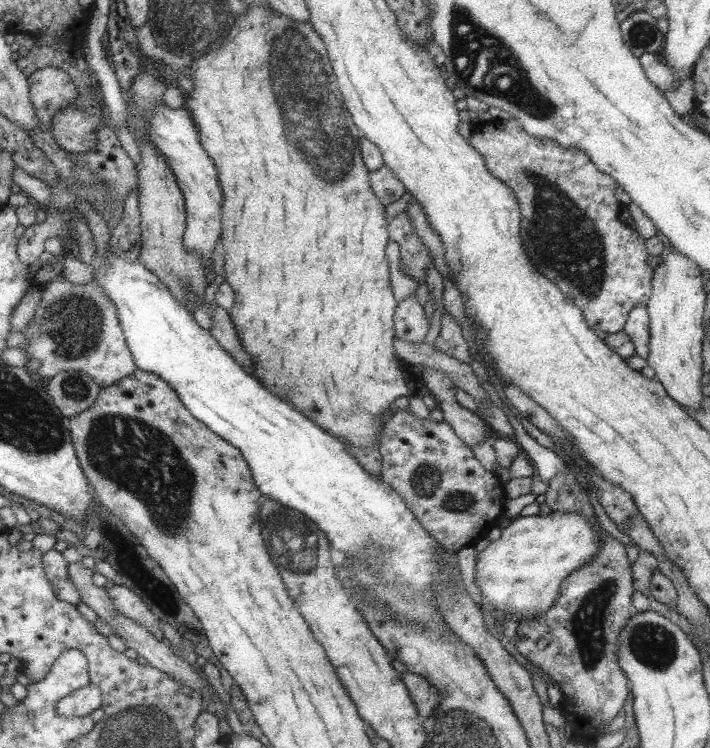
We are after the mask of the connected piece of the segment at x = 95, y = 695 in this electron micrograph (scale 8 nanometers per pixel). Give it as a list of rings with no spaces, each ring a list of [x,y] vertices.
[[[87,684],[57,701],[56,710],[64,716],[81,717],[97,710],[102,704],[100,687]]]

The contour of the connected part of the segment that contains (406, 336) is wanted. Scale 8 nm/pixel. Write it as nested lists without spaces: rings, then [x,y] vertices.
[[[414,292],[399,302],[397,308],[395,308],[393,328],[395,328],[397,340],[411,345],[421,345],[424,343],[429,325],[422,306],[417,303]]]

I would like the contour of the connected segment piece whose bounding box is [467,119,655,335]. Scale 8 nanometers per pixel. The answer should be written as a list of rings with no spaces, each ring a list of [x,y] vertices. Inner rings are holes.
[[[493,119],[479,124],[467,141],[481,153],[488,170],[512,190],[520,209],[520,237],[532,265],[549,281],[555,282],[565,298],[580,308],[589,328],[607,335],[620,332],[631,311],[644,306],[651,296],[651,277],[655,270],[649,270],[645,264],[645,240],[634,228],[627,228],[617,220],[619,202],[613,194],[617,188],[613,178],[601,171],[584,151],[561,146],[551,139],[535,138],[515,119]]]

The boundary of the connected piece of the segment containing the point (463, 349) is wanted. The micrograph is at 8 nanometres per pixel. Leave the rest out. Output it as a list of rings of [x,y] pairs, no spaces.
[[[445,311],[441,317],[441,331],[433,344],[436,350],[459,362],[468,363],[470,361],[471,355],[467,340],[463,338],[457,322]]]

